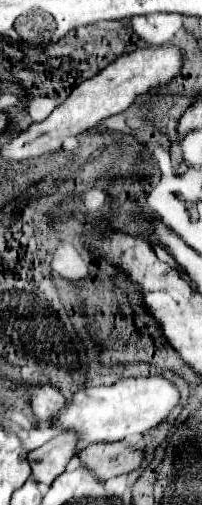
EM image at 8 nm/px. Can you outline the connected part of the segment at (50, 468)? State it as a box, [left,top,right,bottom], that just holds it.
[27,434,77,484]

